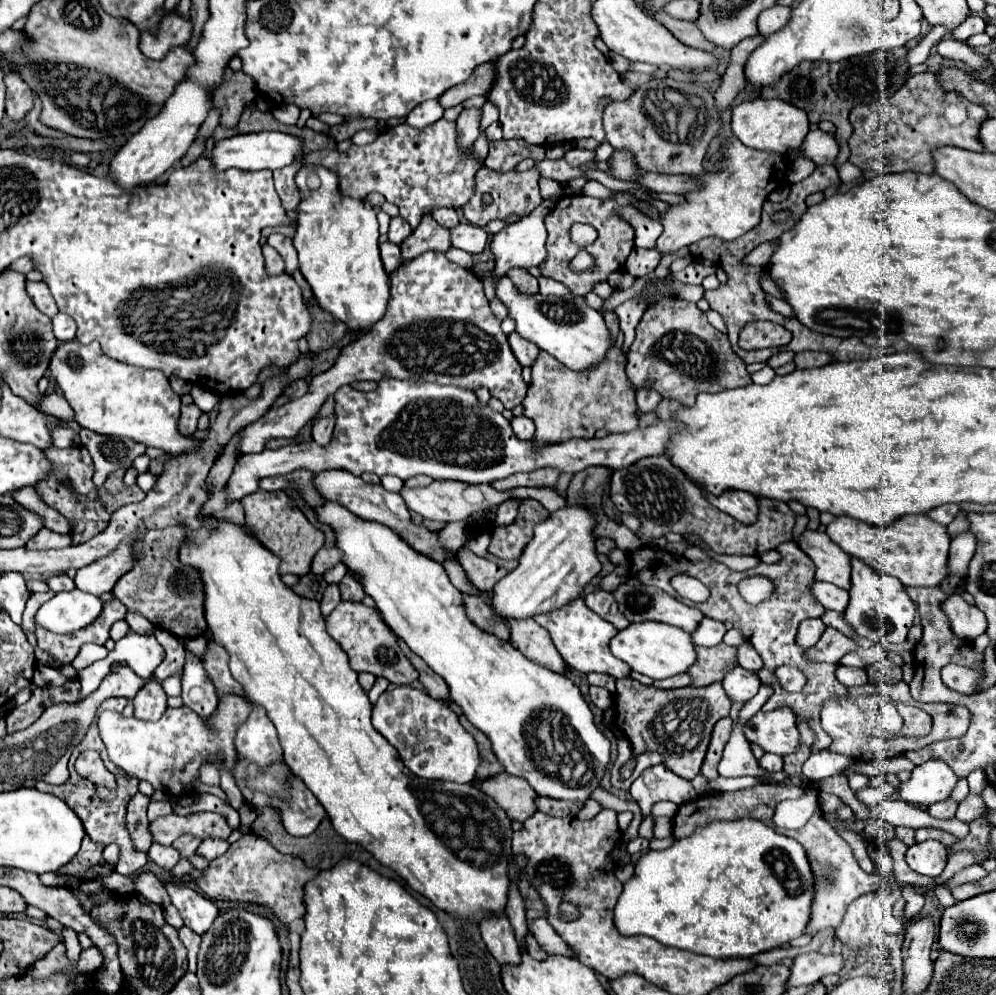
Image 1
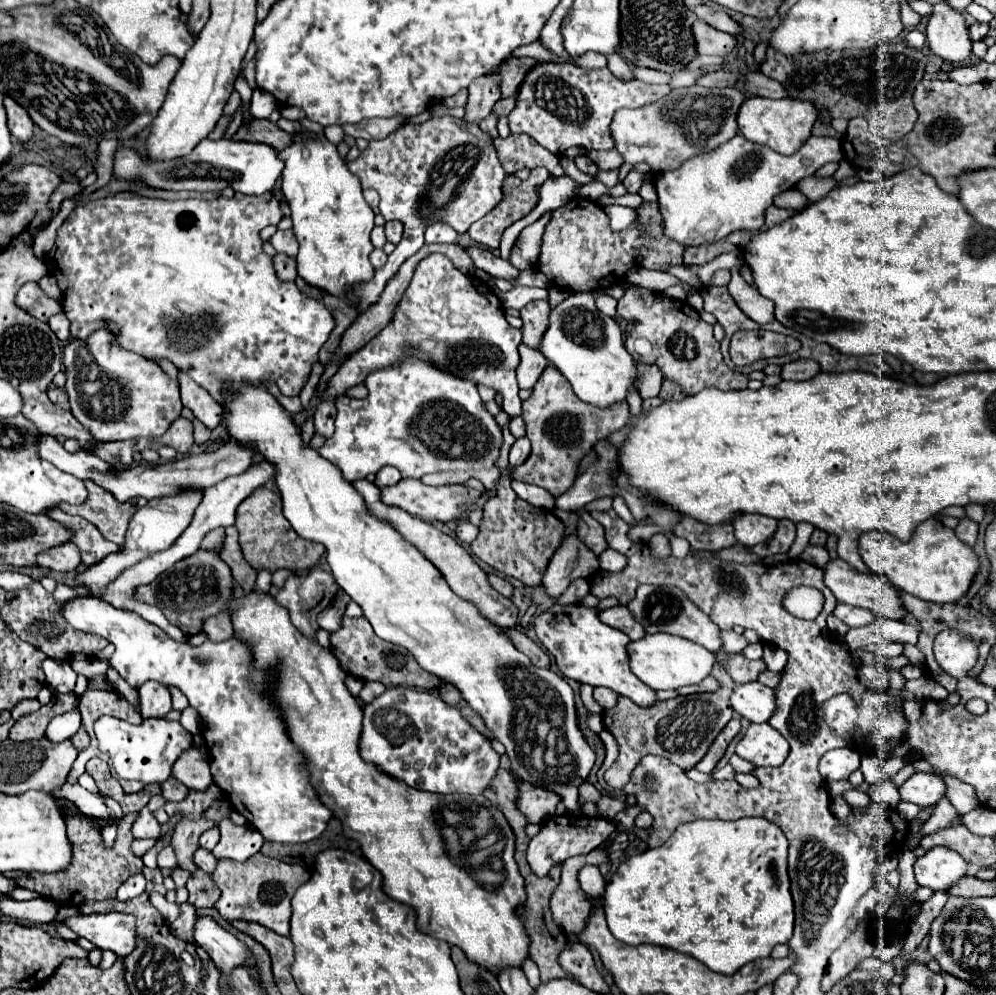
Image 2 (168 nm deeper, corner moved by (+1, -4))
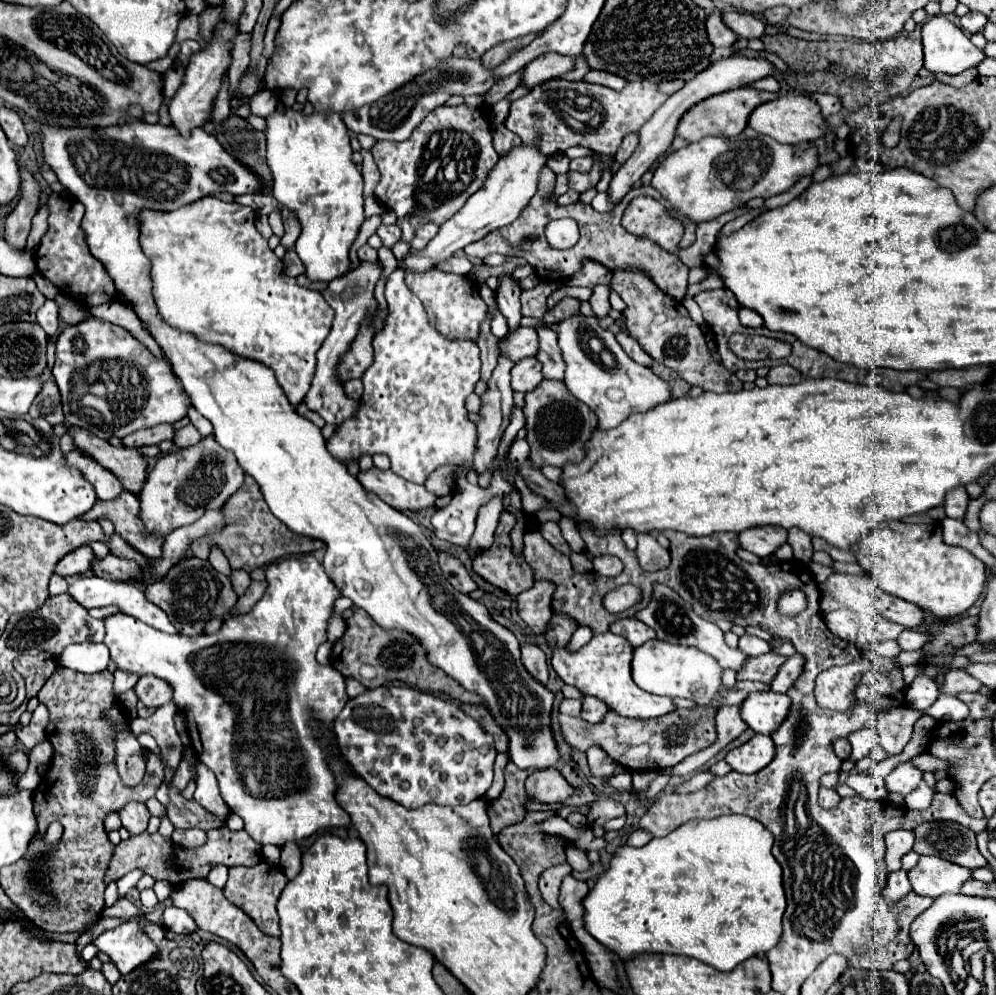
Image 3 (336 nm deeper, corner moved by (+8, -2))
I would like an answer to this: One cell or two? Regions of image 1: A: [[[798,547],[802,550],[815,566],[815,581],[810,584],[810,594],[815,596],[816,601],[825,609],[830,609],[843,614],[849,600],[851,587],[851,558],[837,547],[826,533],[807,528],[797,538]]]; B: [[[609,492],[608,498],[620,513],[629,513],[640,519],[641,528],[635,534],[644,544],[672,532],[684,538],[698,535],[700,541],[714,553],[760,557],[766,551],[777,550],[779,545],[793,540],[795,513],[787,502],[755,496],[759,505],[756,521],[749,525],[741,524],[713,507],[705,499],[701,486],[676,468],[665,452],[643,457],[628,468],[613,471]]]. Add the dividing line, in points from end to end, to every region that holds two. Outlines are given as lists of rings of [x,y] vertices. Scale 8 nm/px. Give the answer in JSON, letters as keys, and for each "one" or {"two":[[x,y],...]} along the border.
{"A":{"two":[[815,580],[832,582],[848,590]]},"B":"one"}

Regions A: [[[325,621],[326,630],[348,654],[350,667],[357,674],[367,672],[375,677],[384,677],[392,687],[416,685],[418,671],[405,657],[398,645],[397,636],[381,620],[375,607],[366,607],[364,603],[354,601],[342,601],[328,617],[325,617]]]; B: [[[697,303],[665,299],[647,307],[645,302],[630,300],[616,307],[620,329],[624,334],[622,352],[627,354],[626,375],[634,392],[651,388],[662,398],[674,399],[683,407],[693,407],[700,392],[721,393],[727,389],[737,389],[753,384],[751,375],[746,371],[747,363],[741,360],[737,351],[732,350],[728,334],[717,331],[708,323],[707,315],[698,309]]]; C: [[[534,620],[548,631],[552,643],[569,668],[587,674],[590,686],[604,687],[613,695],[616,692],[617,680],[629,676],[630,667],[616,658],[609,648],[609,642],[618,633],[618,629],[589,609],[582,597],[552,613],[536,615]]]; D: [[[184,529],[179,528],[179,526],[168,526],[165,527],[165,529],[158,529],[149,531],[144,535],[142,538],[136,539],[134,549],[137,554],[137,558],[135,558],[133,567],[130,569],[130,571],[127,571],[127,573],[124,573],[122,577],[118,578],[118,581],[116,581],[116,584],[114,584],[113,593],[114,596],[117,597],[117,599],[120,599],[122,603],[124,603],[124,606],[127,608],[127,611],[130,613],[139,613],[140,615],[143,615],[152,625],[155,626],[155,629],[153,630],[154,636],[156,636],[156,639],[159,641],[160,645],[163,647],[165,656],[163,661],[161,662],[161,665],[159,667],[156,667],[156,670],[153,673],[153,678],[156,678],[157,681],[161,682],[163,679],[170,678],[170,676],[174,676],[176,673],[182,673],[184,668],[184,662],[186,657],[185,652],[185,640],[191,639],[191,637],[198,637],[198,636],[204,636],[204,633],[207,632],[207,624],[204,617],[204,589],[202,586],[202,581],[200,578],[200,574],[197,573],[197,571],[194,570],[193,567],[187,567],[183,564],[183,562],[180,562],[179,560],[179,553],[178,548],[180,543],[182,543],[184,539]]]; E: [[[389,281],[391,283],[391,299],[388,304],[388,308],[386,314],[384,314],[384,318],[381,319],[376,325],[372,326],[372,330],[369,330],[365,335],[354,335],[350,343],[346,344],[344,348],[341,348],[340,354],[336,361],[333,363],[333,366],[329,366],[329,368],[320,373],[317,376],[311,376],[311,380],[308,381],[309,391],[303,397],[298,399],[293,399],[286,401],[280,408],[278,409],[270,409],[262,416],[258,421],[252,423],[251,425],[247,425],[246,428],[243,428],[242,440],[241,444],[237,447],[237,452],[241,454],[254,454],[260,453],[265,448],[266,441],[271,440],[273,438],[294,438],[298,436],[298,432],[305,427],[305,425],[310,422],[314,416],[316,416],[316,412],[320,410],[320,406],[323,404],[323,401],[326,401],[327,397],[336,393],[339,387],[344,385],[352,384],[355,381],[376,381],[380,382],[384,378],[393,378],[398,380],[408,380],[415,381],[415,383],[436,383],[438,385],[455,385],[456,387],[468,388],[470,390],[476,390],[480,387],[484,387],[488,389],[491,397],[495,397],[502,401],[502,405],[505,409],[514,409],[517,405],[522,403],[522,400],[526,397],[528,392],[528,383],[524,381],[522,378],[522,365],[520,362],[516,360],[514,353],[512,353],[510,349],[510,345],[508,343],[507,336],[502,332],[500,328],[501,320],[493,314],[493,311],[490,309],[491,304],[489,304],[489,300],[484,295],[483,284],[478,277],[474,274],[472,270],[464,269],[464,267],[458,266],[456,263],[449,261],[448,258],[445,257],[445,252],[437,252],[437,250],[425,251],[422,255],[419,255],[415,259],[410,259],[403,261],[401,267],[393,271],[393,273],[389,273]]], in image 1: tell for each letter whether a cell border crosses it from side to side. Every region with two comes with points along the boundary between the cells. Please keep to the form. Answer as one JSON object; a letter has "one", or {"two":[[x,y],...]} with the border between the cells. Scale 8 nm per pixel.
{"A":"one","B":{"two":[[647,307],[637,322],[634,329],[634,338],[628,347],[627,353]]},"C":{"two":[[587,674],[597,671],[611,675],[616,680]]},"D":{"two":[[155,627],[159,626],[184,640]]},"E":"one"}

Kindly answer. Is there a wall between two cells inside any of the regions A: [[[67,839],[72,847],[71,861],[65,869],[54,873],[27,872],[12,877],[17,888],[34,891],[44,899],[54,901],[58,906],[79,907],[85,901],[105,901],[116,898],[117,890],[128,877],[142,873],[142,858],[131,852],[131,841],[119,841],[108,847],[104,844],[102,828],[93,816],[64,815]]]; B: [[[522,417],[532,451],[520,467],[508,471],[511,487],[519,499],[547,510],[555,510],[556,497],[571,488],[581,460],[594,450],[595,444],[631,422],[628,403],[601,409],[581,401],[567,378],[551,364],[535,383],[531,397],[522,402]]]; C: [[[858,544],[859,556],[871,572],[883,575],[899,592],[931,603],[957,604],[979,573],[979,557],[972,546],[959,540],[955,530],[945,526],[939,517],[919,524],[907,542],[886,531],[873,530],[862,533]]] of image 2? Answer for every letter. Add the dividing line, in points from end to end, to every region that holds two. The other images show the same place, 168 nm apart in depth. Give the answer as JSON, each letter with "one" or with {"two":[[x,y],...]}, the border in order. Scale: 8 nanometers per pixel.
{"A":"one","B":{"two":[[512,477],[522,482],[540,486],[555,498]]},"C":"one"}

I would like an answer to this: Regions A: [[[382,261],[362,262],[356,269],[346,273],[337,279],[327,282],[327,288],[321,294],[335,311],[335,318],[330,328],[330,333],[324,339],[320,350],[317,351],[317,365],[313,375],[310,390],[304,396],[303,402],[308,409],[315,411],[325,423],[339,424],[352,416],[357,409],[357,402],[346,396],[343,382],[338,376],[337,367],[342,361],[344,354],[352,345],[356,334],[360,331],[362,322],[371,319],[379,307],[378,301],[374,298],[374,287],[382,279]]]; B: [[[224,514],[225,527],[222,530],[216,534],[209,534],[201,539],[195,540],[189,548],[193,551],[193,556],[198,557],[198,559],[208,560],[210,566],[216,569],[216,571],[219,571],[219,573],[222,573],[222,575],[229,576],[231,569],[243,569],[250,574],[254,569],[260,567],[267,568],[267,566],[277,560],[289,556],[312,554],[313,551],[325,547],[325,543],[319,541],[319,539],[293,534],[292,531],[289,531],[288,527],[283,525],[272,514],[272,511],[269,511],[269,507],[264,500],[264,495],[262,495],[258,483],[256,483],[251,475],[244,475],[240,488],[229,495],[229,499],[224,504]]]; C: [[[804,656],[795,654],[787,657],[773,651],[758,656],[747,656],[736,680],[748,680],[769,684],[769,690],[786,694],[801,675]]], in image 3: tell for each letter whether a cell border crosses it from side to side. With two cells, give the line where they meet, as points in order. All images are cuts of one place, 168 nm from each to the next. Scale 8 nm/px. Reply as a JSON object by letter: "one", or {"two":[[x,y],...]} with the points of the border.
{"A":"one","B":{"two":[[208,559],[209,549],[216,545],[227,558],[231,568]]},"C":{"two":[[786,657],[776,669],[769,683]]}}

